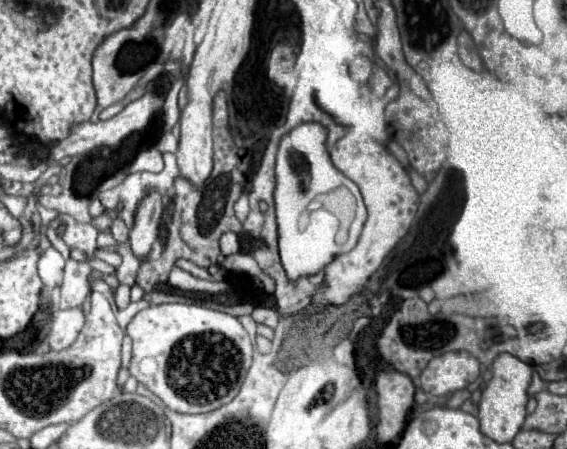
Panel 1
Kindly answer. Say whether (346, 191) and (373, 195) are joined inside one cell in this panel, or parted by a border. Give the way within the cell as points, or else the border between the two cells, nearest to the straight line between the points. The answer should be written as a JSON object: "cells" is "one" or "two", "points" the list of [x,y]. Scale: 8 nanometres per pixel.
{"cells":"two","points":[[354,248],[358,243],[367,220],[367,208],[358,185],[343,172],[340,172],[334,166],[332,160]]}

